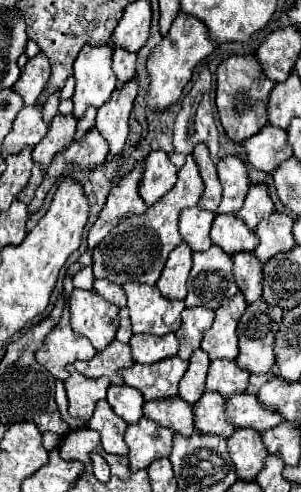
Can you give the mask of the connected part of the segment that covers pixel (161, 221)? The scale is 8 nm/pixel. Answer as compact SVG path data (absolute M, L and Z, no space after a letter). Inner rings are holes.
M186 156L186 164L178 170L178 180L174 188L154 202L144 214L132 216L116 224L110 234L92 250L92 272L94 278L106 278L116 284L126 282L144 282L154 286L160 278L160 272L168 260L168 254L182 242L178 232L178 216L184 208L196 206L202 194L202 178L192 156Z

